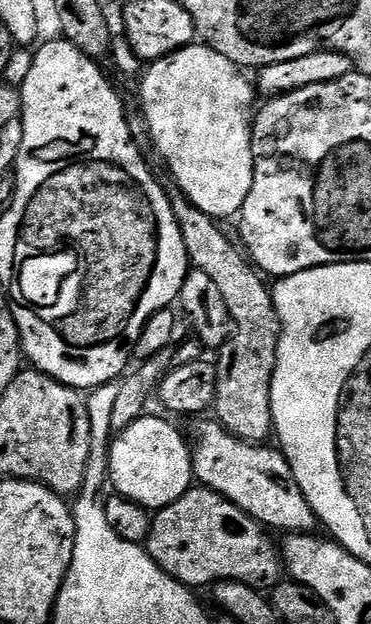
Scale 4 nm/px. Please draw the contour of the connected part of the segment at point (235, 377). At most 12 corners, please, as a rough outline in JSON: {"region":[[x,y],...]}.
{"region":[[184,193],[173,215],[188,262],[231,316],[214,416],[266,442],[279,316],[260,270]]}

